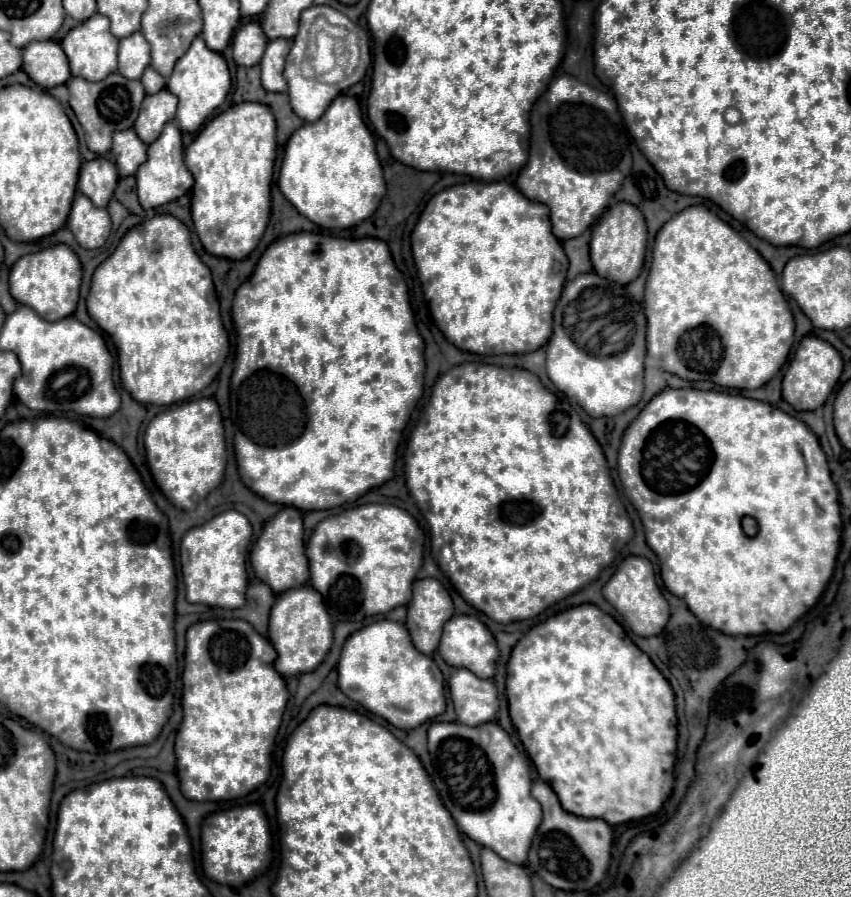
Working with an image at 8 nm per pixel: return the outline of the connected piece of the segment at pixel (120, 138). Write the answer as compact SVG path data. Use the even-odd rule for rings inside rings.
M125 129L121 133L113 135L113 149L111 149L117 171L121 177L133 175L141 163L145 163L147 157L147 145L133 133L133 129Z

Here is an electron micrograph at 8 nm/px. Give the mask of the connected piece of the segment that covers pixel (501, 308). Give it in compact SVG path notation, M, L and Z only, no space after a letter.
M467 181L439 191L411 233L411 251L429 313L455 347L479 355L517 355L543 347L551 337L553 307L561 295L569 261L551 233L549 209L529 201L511 183Z

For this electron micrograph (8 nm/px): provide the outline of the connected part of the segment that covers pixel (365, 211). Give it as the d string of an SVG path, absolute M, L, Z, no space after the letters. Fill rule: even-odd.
M339 95L331 101L323 117L315 123L301 125L287 141L285 155L277 181L281 193L287 201L309 221L325 229L349 229L371 217L379 207L381 197L385 195L385 179L381 171L381 163L377 159L375 141L367 125L363 123L359 103L349 95Z

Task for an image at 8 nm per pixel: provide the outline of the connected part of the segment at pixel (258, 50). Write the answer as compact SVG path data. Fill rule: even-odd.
M245 23L233 37L233 59L237 65L253 67L261 61L267 37L259 23Z

